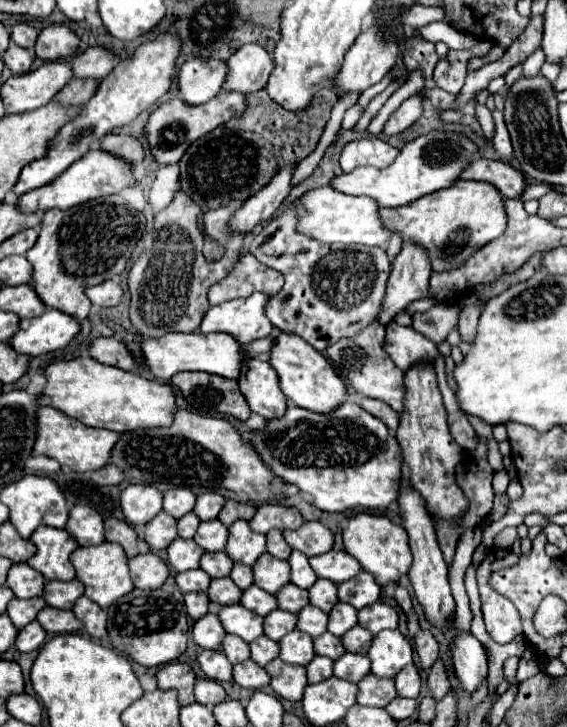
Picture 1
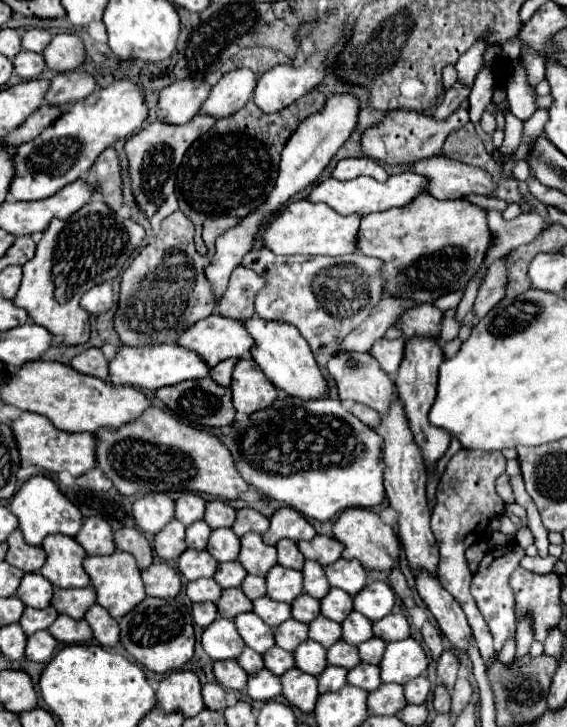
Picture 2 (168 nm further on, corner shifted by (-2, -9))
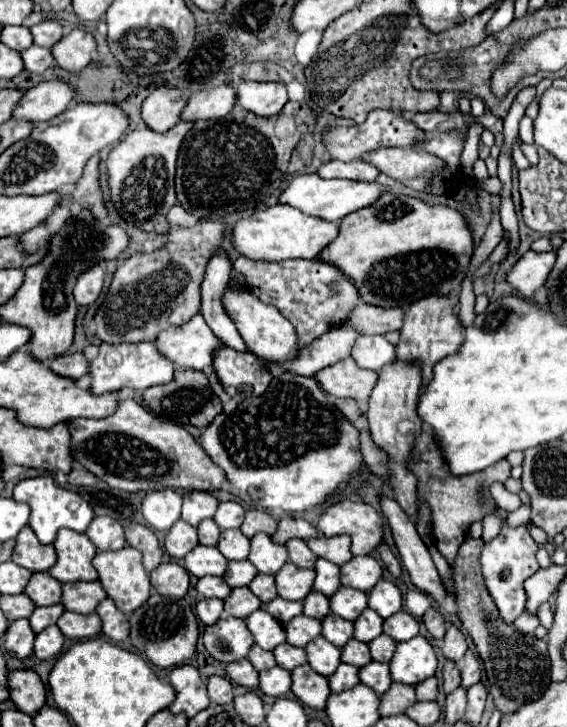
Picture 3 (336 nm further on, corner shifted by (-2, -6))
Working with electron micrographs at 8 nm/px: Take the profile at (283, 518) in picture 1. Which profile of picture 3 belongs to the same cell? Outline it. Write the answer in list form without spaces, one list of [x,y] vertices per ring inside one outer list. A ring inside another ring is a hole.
[[[282,518],[278,520],[278,528],[272,534],[272,542],[276,544],[286,544],[290,538],[314,538],[318,534],[318,530],[302,520],[302,518]]]

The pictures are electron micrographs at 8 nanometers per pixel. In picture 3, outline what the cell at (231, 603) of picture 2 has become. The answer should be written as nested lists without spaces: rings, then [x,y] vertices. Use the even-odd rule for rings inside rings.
[[[234,588],[230,596],[224,600],[224,612],[234,618],[246,618],[254,610],[258,610],[262,602],[250,592],[250,588]]]

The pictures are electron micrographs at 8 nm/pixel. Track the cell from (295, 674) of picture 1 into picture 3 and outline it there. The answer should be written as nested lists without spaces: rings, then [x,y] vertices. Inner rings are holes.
[[[302,664],[292,670],[292,694],[302,704],[316,710],[324,710],[326,698],[330,696],[328,678],[314,672],[310,664]]]

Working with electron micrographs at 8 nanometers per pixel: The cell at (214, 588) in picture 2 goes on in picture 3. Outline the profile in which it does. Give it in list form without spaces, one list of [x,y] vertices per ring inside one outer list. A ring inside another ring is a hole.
[[[204,576],[196,584],[196,592],[200,596],[204,596],[204,598],[220,598],[220,600],[224,600],[224,598],[228,598],[230,590],[232,588],[220,576]]]

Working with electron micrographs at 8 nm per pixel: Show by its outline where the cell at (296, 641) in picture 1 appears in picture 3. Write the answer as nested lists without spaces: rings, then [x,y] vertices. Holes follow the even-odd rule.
[[[314,638],[312,642],[308,642],[306,646],[306,654],[308,654],[308,664],[322,676],[330,676],[338,664],[340,664],[340,648],[332,646],[328,640]]]

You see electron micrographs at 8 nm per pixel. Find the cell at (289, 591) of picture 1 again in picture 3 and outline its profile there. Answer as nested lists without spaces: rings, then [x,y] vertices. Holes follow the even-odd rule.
[[[312,590],[306,598],[304,598],[304,614],[310,618],[318,618],[322,620],[326,614],[330,612],[330,602],[324,594]]]

